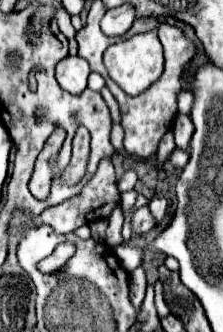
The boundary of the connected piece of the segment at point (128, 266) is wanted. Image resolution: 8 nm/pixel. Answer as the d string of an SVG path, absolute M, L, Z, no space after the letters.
M128 243L118 245L118 247L114 249L114 253L116 253L118 261L122 263L122 267L124 267L128 273L132 273L132 271L142 263L142 257L144 257L144 249L140 251L140 249L136 249L136 247L130 247Z

